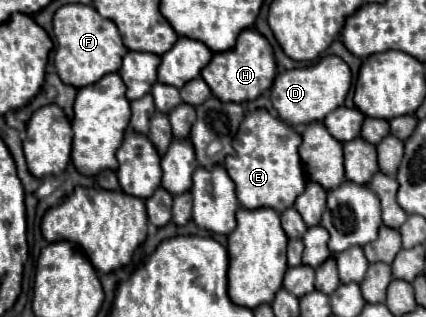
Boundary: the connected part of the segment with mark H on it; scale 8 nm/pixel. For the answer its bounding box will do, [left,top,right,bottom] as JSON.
[201,29,275,103]

